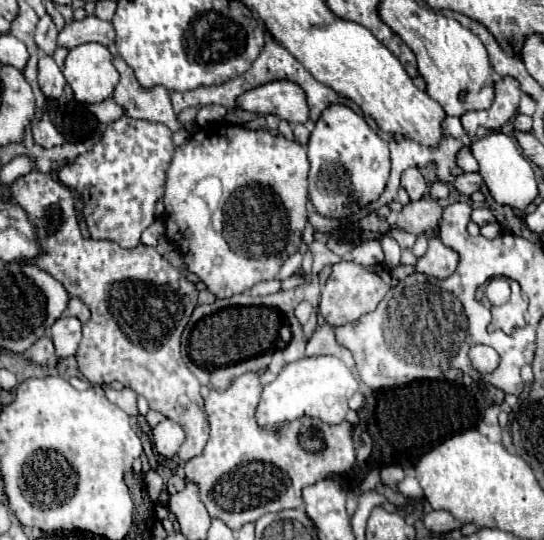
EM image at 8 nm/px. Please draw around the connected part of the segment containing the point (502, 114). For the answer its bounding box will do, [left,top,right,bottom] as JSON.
[461,77,521,139]

